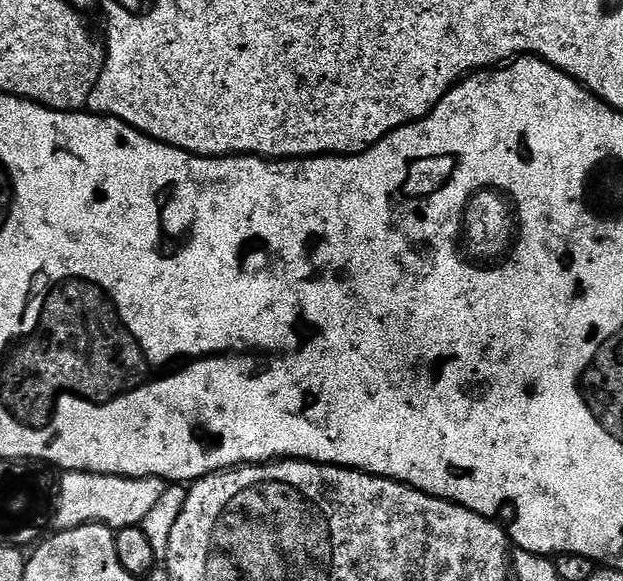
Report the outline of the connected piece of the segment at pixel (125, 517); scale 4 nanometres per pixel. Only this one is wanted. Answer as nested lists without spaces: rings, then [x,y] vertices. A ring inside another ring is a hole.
[[[64,472],[58,480],[54,524],[65,532],[83,524],[104,524],[113,530],[135,528],[155,510],[164,496],[165,481],[129,476],[99,476],[93,472]]]

